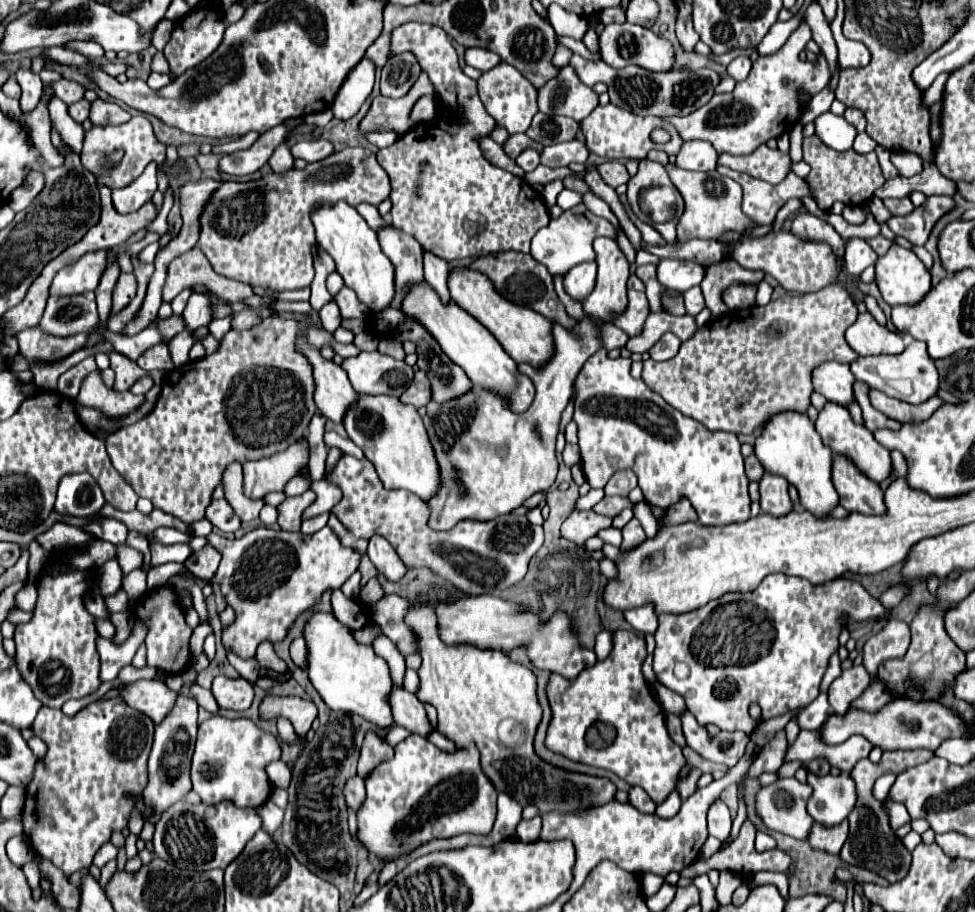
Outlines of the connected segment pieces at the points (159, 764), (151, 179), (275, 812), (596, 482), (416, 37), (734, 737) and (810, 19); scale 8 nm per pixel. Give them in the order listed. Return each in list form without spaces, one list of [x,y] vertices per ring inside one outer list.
[[[177,696],[173,710],[169,710],[163,722],[155,726],[153,748],[149,754],[149,784],[143,790],[143,798],[147,804],[155,808],[153,822],[159,820],[165,808],[179,802],[183,794],[191,790],[189,766],[191,766],[193,748],[195,748],[195,738],[197,738],[197,702],[187,696]]]
[[[149,166],[143,170],[143,174],[131,182],[131,186],[121,188],[121,190],[113,190],[113,204],[117,208],[117,212],[127,214],[127,212],[135,212],[139,210],[147,200],[151,200],[153,192],[157,190],[157,180],[155,180],[155,168],[157,166]]]
[[[271,800],[267,802],[267,806],[257,808],[257,812],[263,818],[263,830],[267,834],[273,834],[281,826],[281,822],[283,822],[283,810],[279,806],[275,806]]]
[[[601,348],[585,366],[575,380],[577,396],[575,396],[575,414],[573,420],[579,428],[579,448],[581,462],[587,482],[593,488],[603,488],[609,478],[623,468],[631,468],[637,474],[639,488],[645,494],[645,500],[651,506],[671,506],[681,496],[687,496],[695,512],[699,514],[699,522],[705,526],[723,526],[731,522],[741,522],[749,518],[749,494],[747,484],[749,478],[743,470],[743,456],[739,452],[739,440],[733,432],[725,430],[707,430],[693,418],[683,416],[679,410],[671,408],[657,392],[649,390],[645,382],[633,380],[629,374],[631,360],[617,358],[609,360],[605,350]]]
[[[407,22],[397,26],[391,33],[391,53],[398,54],[411,50],[421,70],[427,72],[429,80],[435,88],[435,98],[439,102],[439,118],[435,118],[435,124],[415,124],[413,130],[399,136],[397,142],[389,148],[381,148],[377,152],[377,162],[385,168],[385,172],[391,178],[391,224],[397,230],[403,230],[405,234],[413,236],[423,250],[433,250],[439,258],[453,260],[453,258],[465,258],[471,254],[485,256],[489,252],[499,250],[517,250],[517,252],[529,252],[529,242],[541,230],[549,224],[549,212],[543,202],[543,196],[535,192],[529,182],[523,178],[513,176],[511,172],[505,172],[503,168],[491,164],[483,152],[479,140],[489,136],[495,130],[495,120],[485,112],[477,90],[477,82],[467,78],[465,72],[459,66],[457,52],[445,34],[445,30],[433,26],[433,24],[417,24]]]
[[[691,712],[681,716],[683,734],[687,738],[687,746],[691,746],[705,760],[721,762],[725,766],[735,766],[743,756],[743,732],[725,732],[721,730],[717,736],[711,736],[705,726],[701,726]]]
[[[813,2],[809,4],[809,8],[805,10],[805,20],[811,28],[811,34],[813,34],[813,40],[821,46],[823,50],[823,56],[829,64],[829,72],[831,76],[839,70],[839,62],[837,62],[837,46],[835,46],[835,40],[833,40],[833,34],[831,34],[831,28],[829,28],[829,22],[819,6],[819,2]]]

